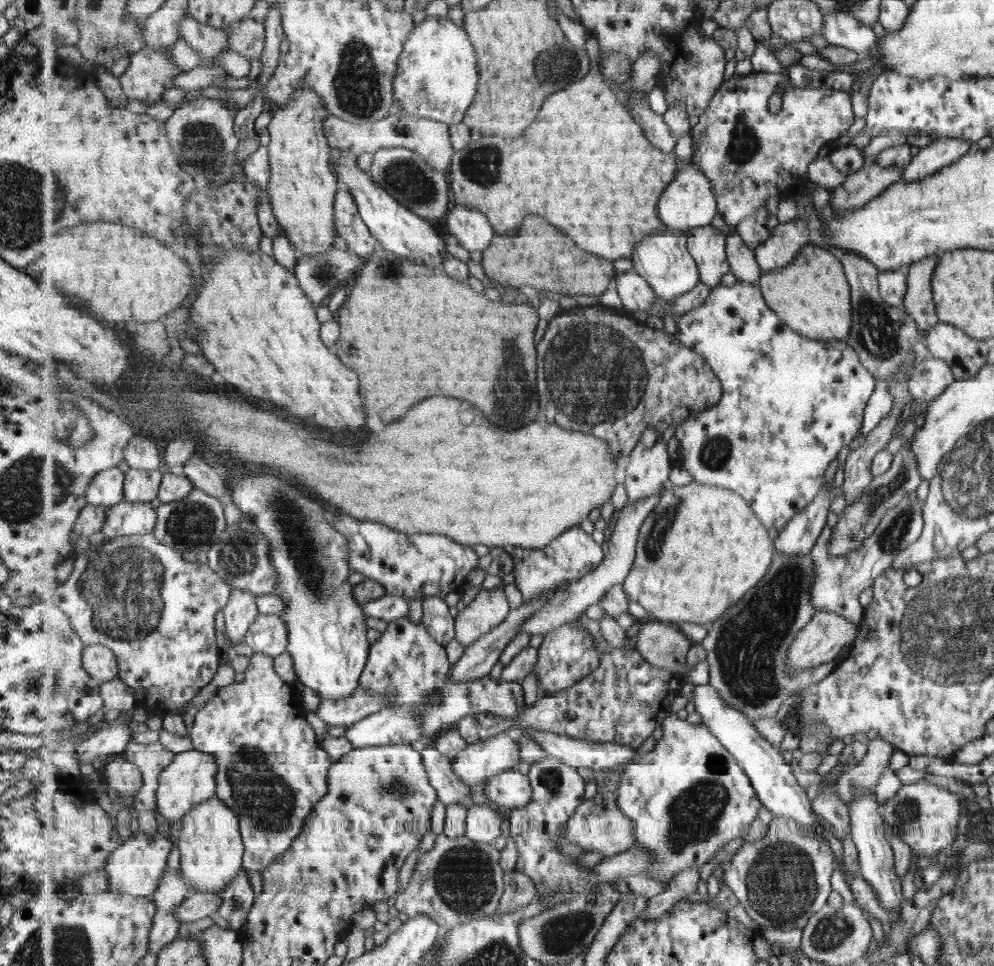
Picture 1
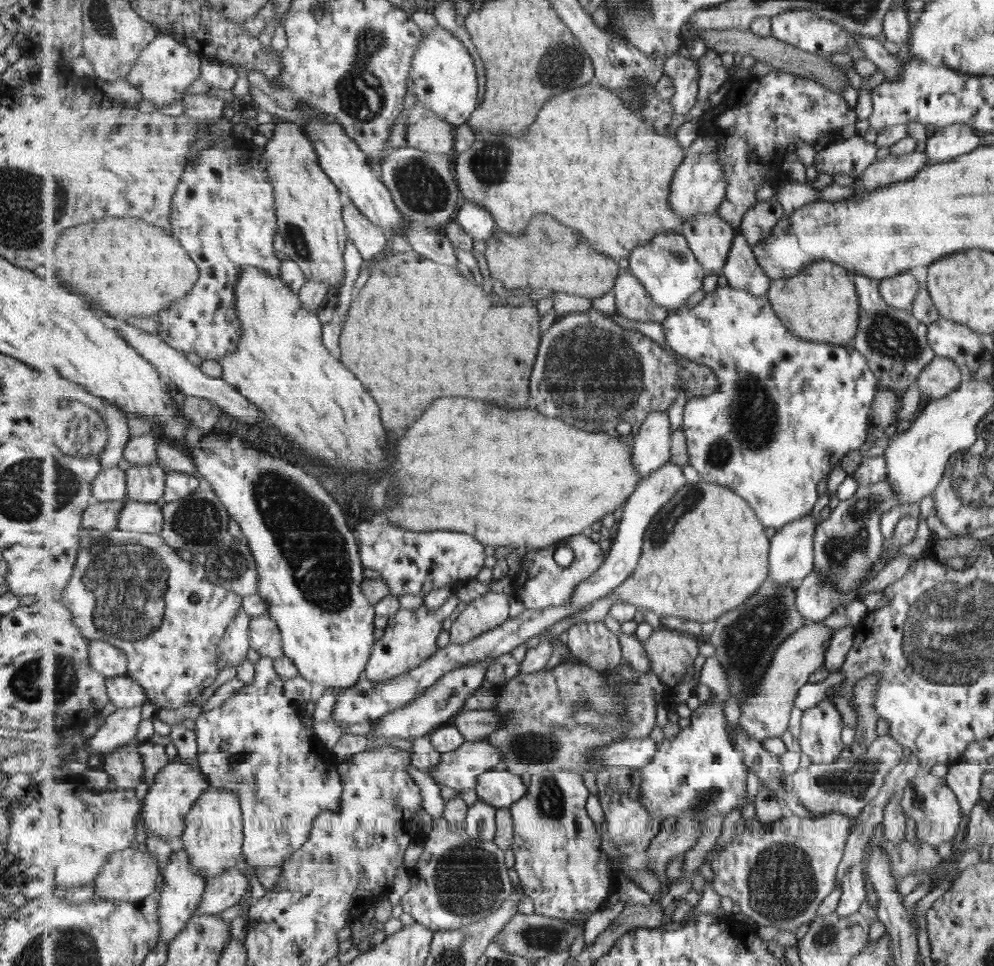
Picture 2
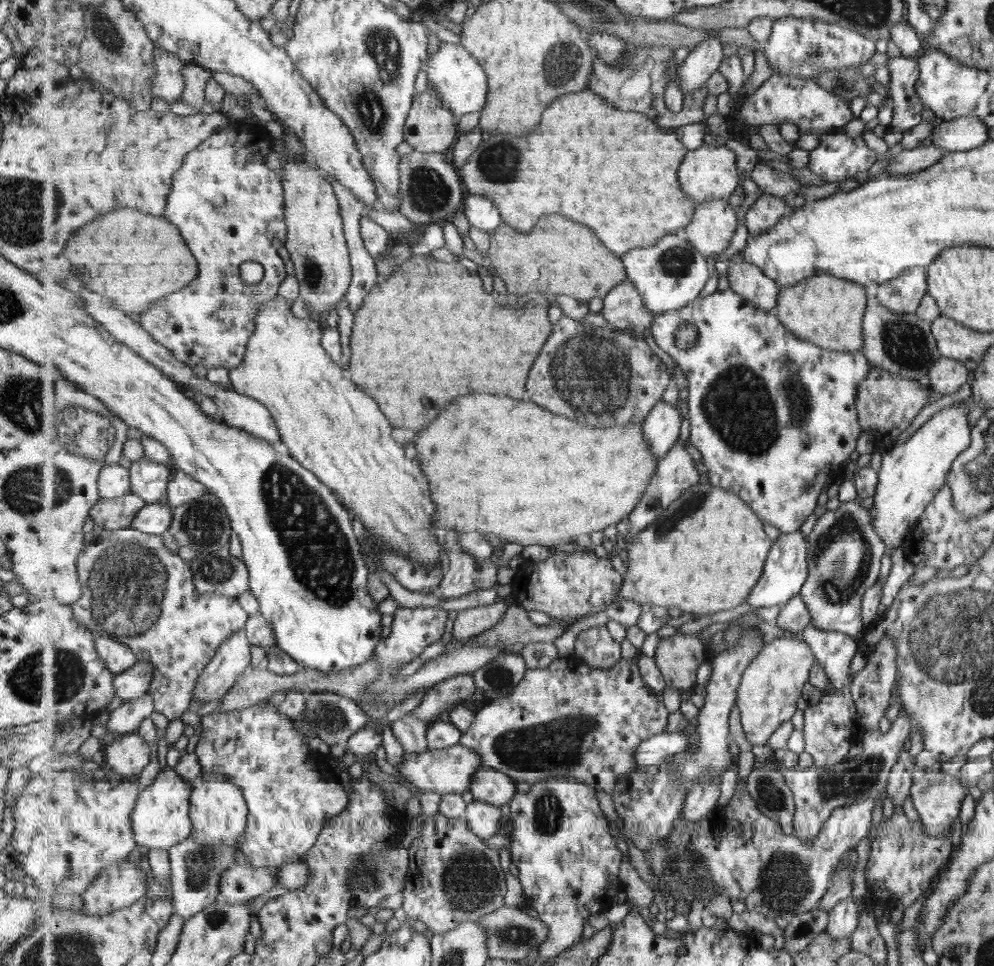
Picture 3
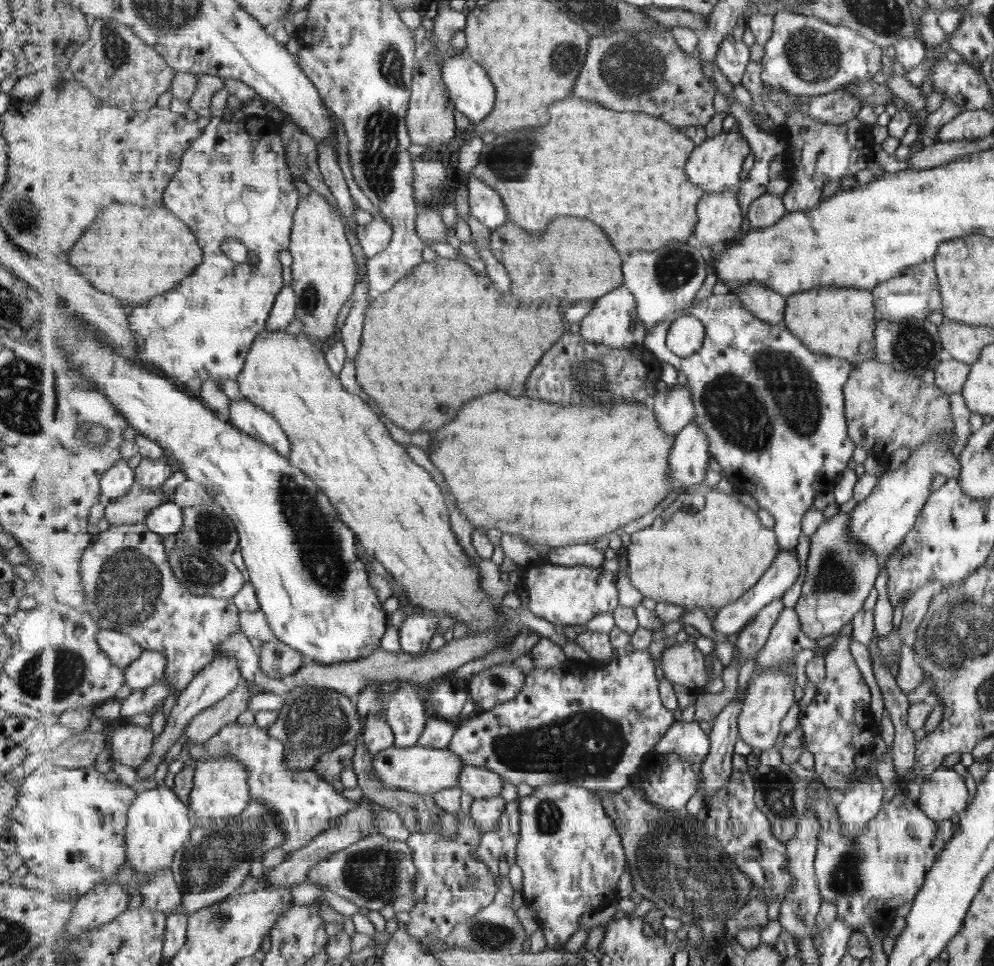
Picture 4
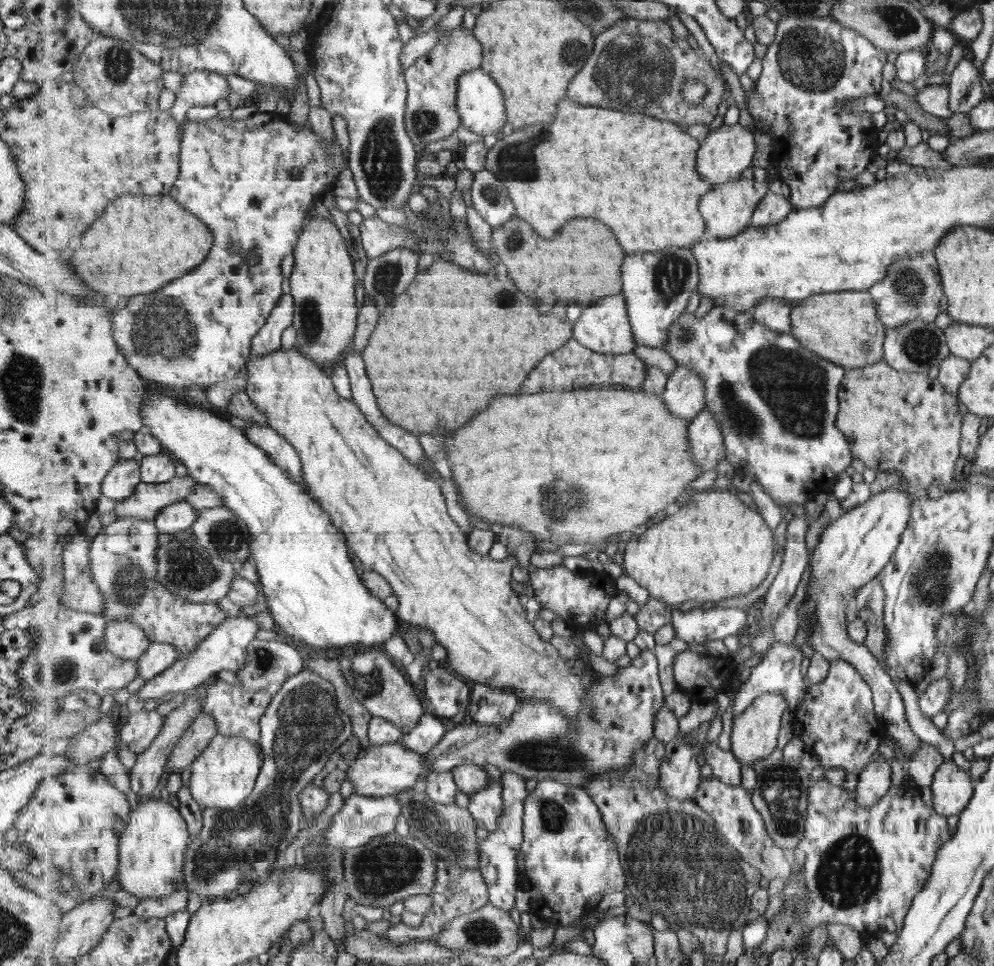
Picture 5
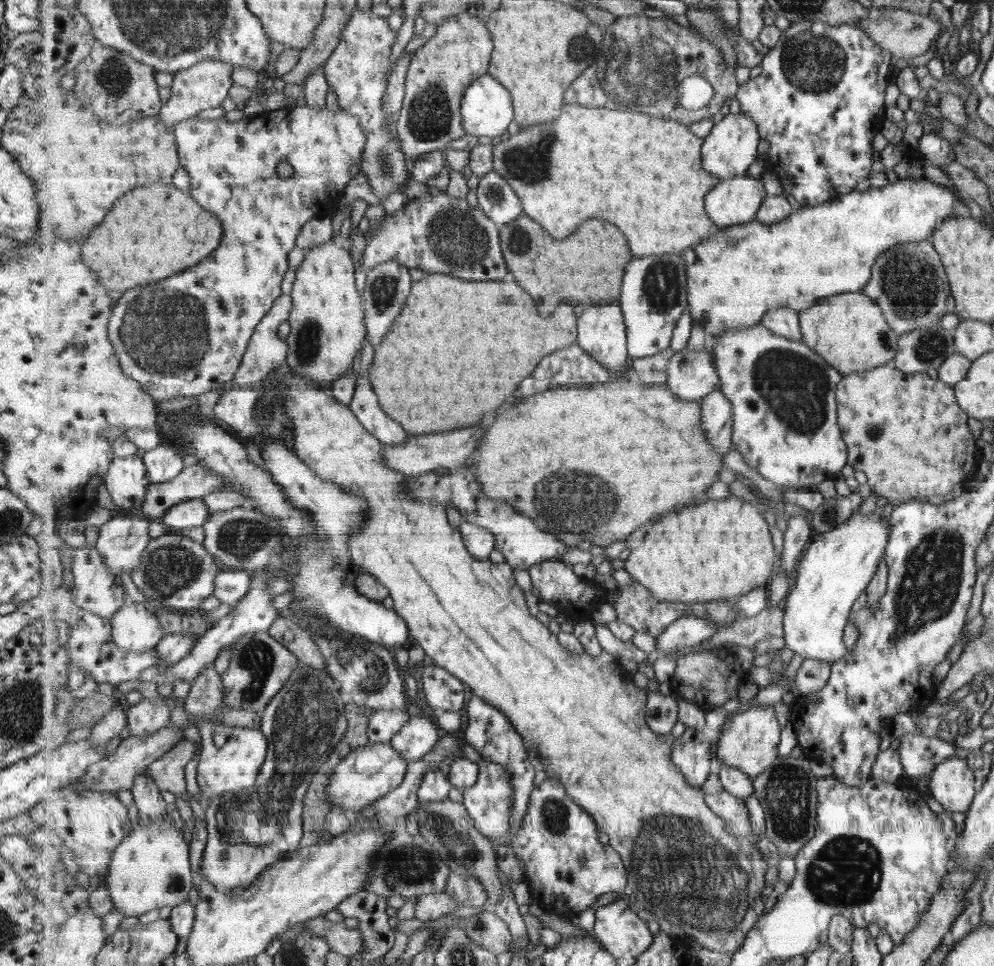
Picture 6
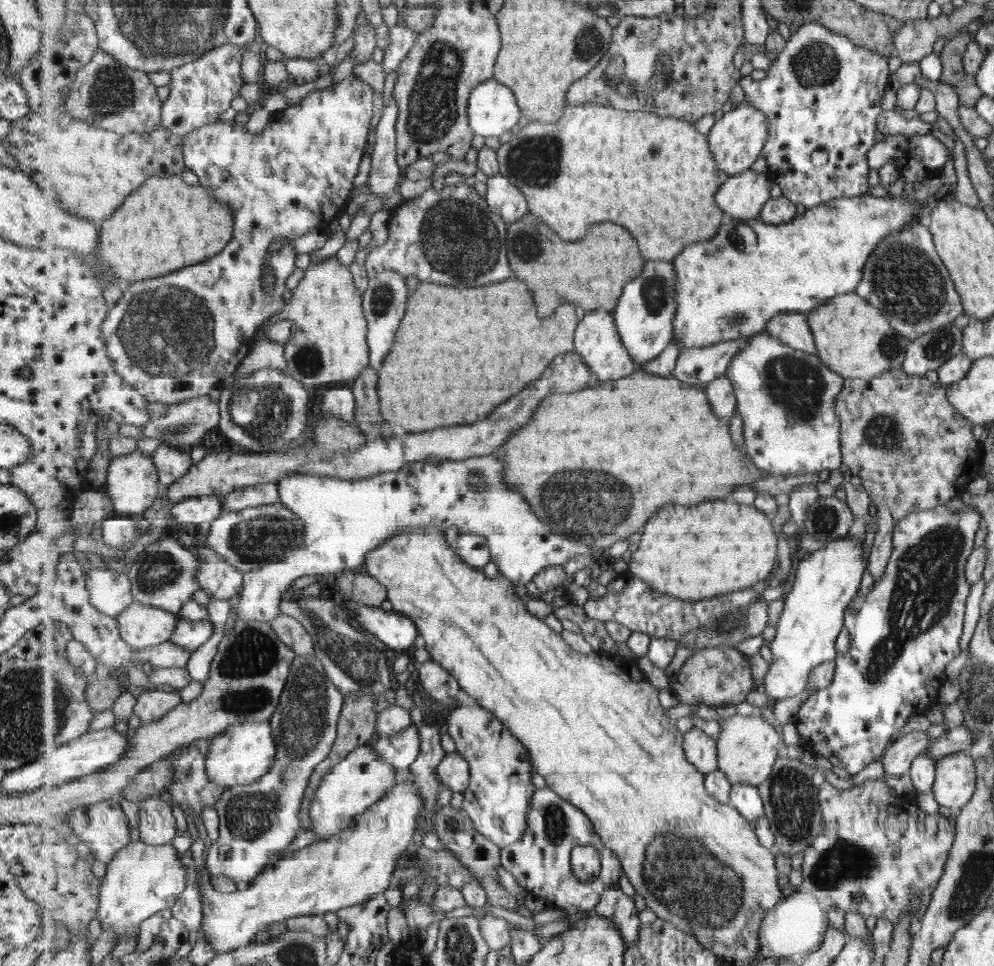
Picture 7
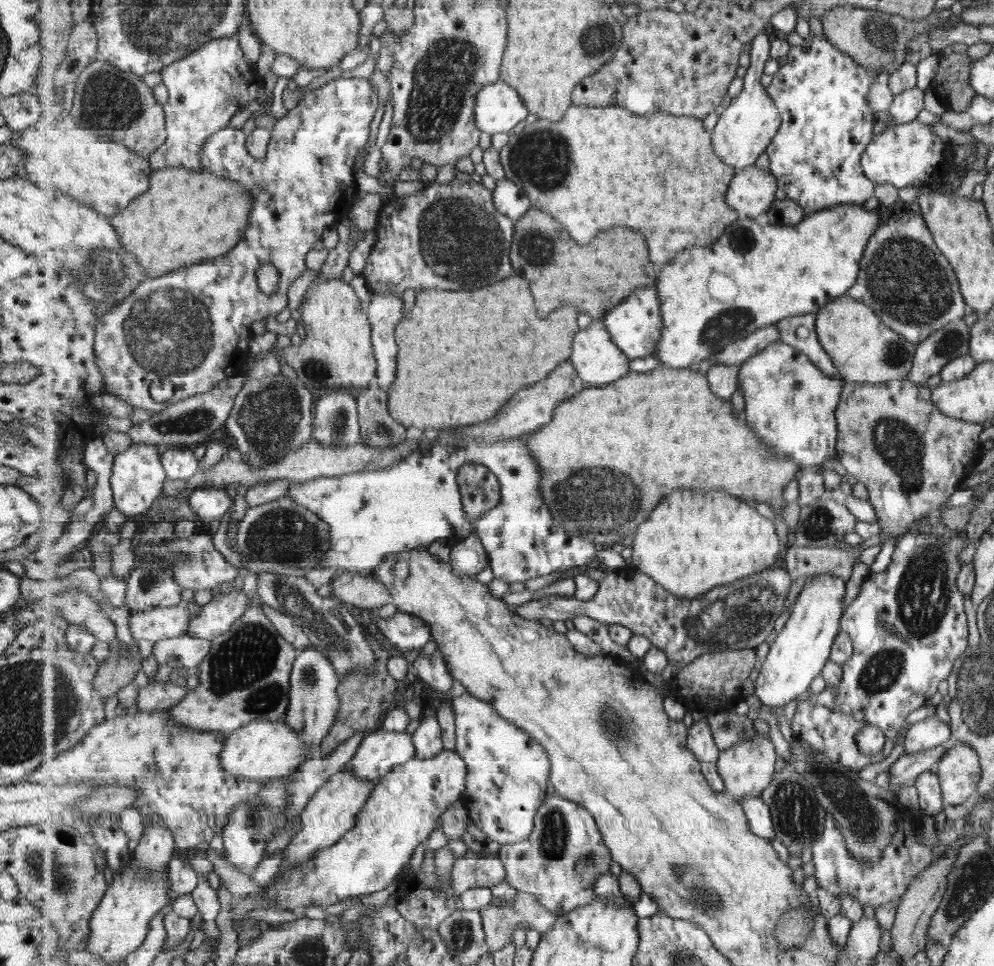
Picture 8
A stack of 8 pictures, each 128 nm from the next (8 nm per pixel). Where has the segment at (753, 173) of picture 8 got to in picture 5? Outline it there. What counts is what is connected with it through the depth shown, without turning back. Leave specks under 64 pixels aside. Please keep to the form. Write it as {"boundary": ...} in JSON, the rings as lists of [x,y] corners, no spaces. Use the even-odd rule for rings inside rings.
{"boundary":[[[741,178],[727,184],[714,185],[700,203],[700,212],[706,220],[707,231],[712,237],[721,239],[743,233],[752,226],[753,214],[758,209],[759,202],[763,202],[768,193],[770,193],[769,185],[755,182],[754,179],[747,181]]]}

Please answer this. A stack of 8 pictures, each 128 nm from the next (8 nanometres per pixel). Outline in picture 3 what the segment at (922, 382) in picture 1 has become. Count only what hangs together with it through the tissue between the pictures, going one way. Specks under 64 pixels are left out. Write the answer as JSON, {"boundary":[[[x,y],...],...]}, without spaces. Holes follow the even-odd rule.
{"boundary":[[[939,356],[927,372],[927,387],[939,394],[953,394],[971,376],[962,362]]]}

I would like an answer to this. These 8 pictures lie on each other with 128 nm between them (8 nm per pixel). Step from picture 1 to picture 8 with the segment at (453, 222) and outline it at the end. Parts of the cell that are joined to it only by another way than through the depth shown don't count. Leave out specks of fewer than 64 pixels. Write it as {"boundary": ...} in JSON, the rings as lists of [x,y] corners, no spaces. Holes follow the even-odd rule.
{"boundary":[[[507,178],[495,183],[495,207],[517,223],[525,213],[533,208],[530,196],[525,193],[523,187]]]}

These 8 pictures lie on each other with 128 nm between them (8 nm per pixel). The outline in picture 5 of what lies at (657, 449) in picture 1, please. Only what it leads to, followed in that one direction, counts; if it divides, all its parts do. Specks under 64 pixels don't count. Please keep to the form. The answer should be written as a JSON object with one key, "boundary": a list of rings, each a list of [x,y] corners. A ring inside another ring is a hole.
{"boundary":[[[677,363],[668,377],[662,399],[670,412],[692,421],[706,408],[705,381],[696,370]]]}

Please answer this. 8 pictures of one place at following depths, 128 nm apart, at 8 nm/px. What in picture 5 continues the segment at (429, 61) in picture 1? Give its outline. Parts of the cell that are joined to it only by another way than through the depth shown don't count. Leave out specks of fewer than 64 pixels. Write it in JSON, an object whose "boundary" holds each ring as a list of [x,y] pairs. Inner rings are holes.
{"boundary":[[[485,69],[470,70],[458,78],[457,105],[462,124],[468,130],[482,137],[509,131],[505,94]]]}

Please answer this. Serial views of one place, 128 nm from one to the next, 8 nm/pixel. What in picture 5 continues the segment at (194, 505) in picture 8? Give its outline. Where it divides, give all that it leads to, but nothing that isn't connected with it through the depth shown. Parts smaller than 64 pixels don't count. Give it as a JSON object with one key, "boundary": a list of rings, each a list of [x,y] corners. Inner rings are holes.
{"boundary":[[[185,500],[163,509],[154,521],[160,533],[177,534],[177,532],[192,528],[197,517],[197,508]]]}

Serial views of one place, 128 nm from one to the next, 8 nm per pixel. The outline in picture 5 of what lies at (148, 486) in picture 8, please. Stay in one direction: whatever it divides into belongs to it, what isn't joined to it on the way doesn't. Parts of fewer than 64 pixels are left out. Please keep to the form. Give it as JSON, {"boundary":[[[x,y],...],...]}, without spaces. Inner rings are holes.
{"boundary":[[[120,458],[102,484],[104,496],[120,503],[133,496],[142,480],[141,462]]]}

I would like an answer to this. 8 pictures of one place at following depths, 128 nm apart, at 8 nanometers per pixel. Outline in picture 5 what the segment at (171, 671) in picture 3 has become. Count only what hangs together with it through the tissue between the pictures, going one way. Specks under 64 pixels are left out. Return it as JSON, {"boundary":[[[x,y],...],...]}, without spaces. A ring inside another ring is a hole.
{"boundary":[[[133,517],[115,518],[111,524],[102,527],[93,538],[91,547],[91,570],[94,581],[103,593],[104,616],[110,620],[132,620],[138,622],[147,633],[150,642],[168,642],[174,644],[179,651],[180,658],[187,658],[193,654],[200,642],[203,642],[219,625],[222,625],[230,615],[223,612],[216,603],[194,603],[175,594],[170,588],[158,583],[156,579],[158,569],[157,551],[159,546],[158,526],[154,520]]]}

